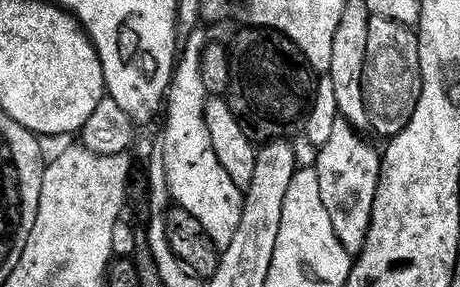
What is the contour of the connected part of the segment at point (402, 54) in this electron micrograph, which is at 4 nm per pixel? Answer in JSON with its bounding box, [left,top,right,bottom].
[365,17,421,139]

